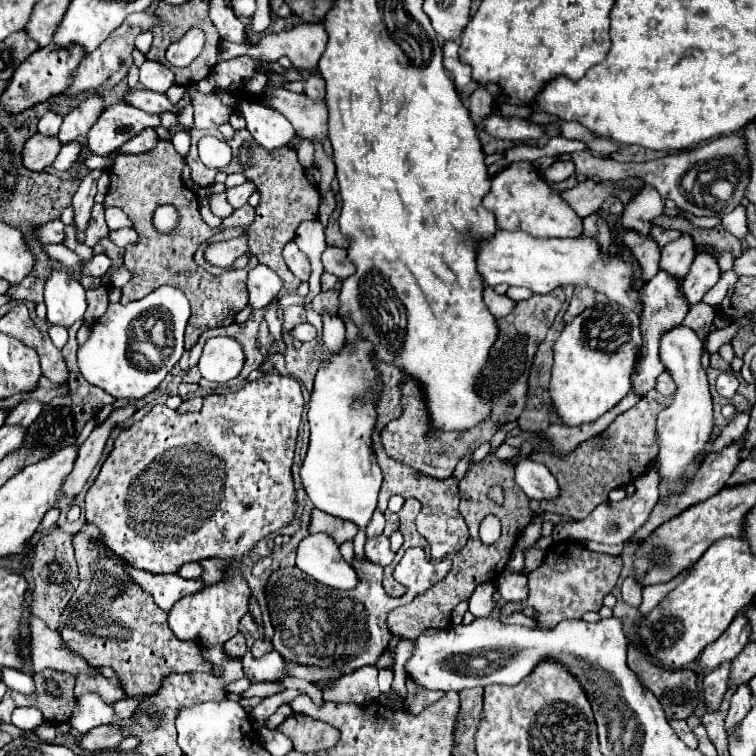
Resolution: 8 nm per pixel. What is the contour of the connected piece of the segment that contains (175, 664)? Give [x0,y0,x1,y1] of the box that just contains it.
[57,523,213,695]

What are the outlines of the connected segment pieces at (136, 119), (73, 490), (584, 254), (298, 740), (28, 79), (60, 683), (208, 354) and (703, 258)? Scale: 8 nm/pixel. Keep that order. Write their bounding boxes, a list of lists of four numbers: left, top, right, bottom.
[[87,103,159,155],[63,403,137,495],[479,229,643,317],[279,713,340,753],[1,43,87,113],[13,669,77,723],[199,337,245,383],[681,251,721,305]]

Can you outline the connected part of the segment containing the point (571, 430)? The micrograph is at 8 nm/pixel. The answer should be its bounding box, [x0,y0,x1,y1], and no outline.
[545,391,641,455]

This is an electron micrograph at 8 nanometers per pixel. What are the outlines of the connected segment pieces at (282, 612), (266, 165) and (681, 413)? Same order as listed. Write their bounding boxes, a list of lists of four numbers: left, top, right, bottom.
[[267,549,451,673],[211,129,321,289],[657,325,713,483]]

